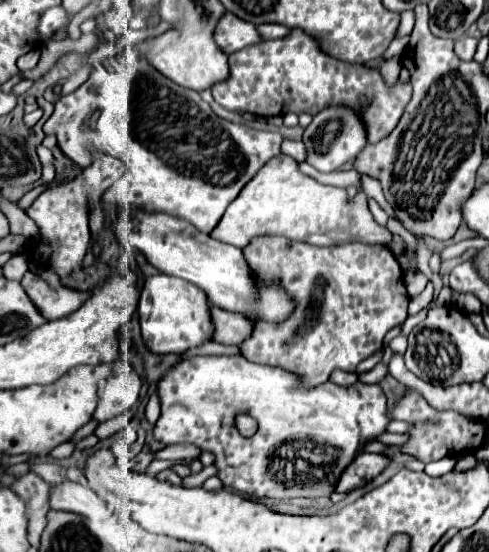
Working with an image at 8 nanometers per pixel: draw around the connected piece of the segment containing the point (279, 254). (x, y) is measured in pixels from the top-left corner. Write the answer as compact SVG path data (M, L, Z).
M255 236L249 246L243 248L243 256L257 274L257 282L265 284L279 284L291 300L295 300L295 310L283 322L265 322L257 316L249 316L253 330L251 336L239 344L239 352L243 358L255 364L267 366L281 366L287 372L297 374L303 380L305 388L315 388L329 380L333 370L353 372L355 366L373 356L381 344L385 334L405 322L407 318L407 304L409 294L403 282L403 272L395 256L387 246L381 244L361 244L349 242L339 246L315 246L309 242L289 240L285 236Z

